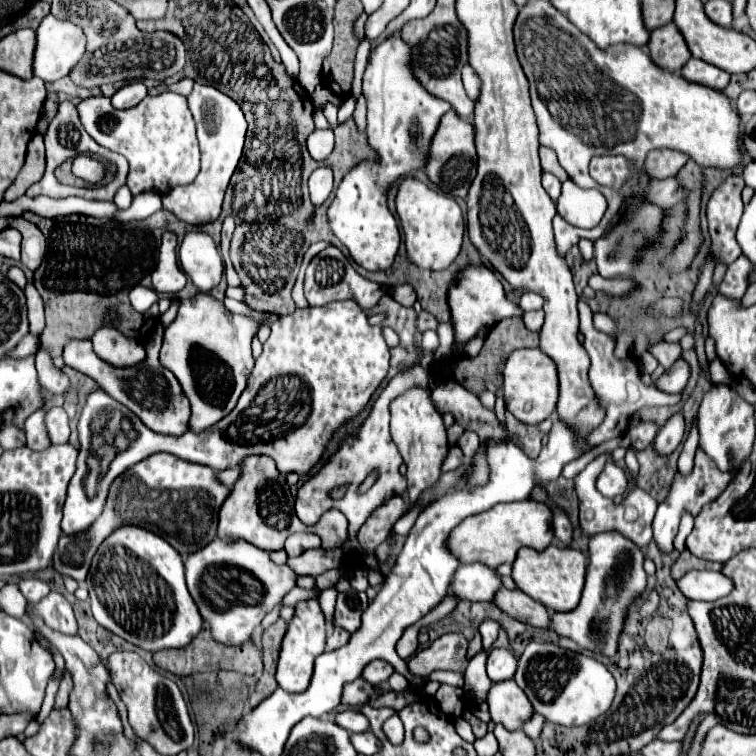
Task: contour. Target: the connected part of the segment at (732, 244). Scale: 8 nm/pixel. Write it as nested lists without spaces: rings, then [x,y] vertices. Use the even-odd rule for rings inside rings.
[[[729,177],[719,189],[713,191],[707,205],[709,233],[713,239],[709,257],[717,257],[721,263],[733,263],[741,255],[741,247],[735,239],[739,219],[743,215],[741,189],[745,187],[741,177]]]

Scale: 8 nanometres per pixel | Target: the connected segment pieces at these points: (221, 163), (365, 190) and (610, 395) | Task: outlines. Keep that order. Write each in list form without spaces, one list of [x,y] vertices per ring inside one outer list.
[[[195,83],[187,101],[197,125],[197,139],[201,149],[201,173],[191,185],[173,187],[173,191],[161,195],[161,203],[163,203],[163,209],[173,213],[179,221],[189,225],[205,225],[215,221],[221,215],[225,189],[241,159],[247,121],[241,107],[231,97],[223,95],[211,85]]]
[[[399,35],[383,41],[369,59],[363,75],[363,93],[367,97],[367,137],[379,159],[367,159],[353,167],[335,191],[327,209],[329,227],[349,249],[351,259],[369,271],[389,269],[399,249],[399,227],[387,209],[387,187],[413,169],[423,171],[427,151],[439,119],[451,109],[449,103],[429,95],[413,77],[409,67],[411,47]]]
[[[579,301],[579,331],[583,335],[583,347],[589,353],[591,359],[591,367],[589,367],[589,383],[597,395],[597,401],[603,405],[605,409],[605,419],[601,425],[597,425],[587,437],[585,437],[585,447],[597,447],[603,441],[613,439],[619,433],[619,421],[627,419],[629,425],[629,417],[639,411],[641,407],[649,407],[649,405],[675,405],[680,402],[681,393],[667,394],[657,389],[639,389],[639,363],[635,359],[635,355],[627,357],[627,359],[617,359],[613,355],[615,351],[615,339],[597,331],[593,327],[593,311],[589,309],[589,305],[585,301]]]

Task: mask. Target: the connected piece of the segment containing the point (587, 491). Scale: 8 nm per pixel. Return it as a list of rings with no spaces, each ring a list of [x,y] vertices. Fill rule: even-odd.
[[[605,452],[599,455],[592,462],[573,479],[575,481],[575,491],[577,491],[577,497],[579,497],[579,527],[581,527],[581,533],[585,537],[593,537],[597,533],[603,533],[603,531],[619,531],[623,533],[625,537],[629,537],[635,545],[639,547],[647,547],[649,541],[653,539],[653,517],[655,517],[655,509],[657,509],[657,501],[647,493],[643,491],[639,485],[637,485],[637,477],[633,479],[633,489],[627,493],[627,499],[623,499],[621,503],[613,503],[613,499],[607,499],[603,497],[599,491],[597,491],[596,480],[603,470],[605,463],[609,459],[610,452]]]

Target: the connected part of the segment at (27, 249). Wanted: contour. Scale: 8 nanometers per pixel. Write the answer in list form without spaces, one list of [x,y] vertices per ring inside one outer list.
[[[11,217],[9,227],[15,227],[23,235],[23,249],[21,249],[21,263],[35,271],[45,255],[45,237],[39,227],[23,217]]]

